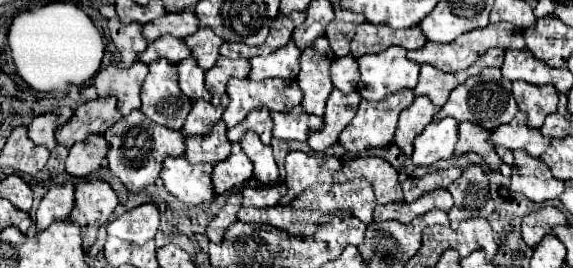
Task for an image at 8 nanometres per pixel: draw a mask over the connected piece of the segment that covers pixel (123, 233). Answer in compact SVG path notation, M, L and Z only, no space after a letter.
M148 201L136 209L130 209L116 221L108 223L108 235L114 235L122 241L130 241L136 245L144 245L146 241L154 239L160 225L158 205Z

